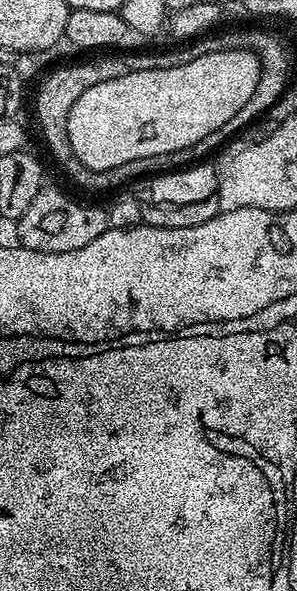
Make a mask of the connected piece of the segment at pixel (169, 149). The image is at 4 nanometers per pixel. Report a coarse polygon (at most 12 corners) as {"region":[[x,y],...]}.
{"region":[[227,49],[95,84],[68,112],[95,173],[230,123],[260,58]]}

